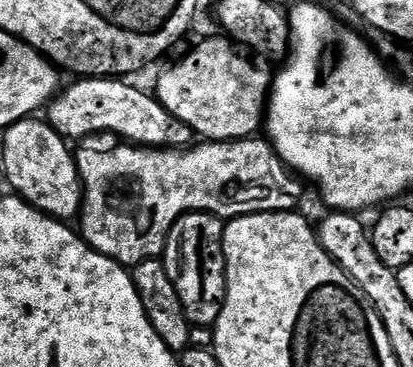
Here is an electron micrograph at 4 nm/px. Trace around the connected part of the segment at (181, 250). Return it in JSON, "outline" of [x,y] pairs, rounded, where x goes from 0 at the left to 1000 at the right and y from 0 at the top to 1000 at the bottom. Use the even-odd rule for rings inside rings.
{"outline":[[[455,578],[421,616],[397,673],[395,714],[431,790],[455,880],[479,894],[513,894],[538,856],[550,812],[550,725],[542,711],[545,602],[506,578]]]}

